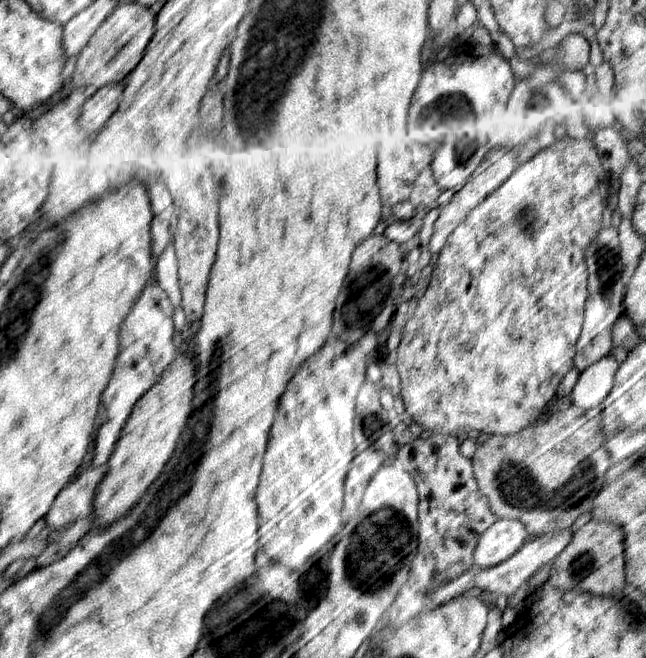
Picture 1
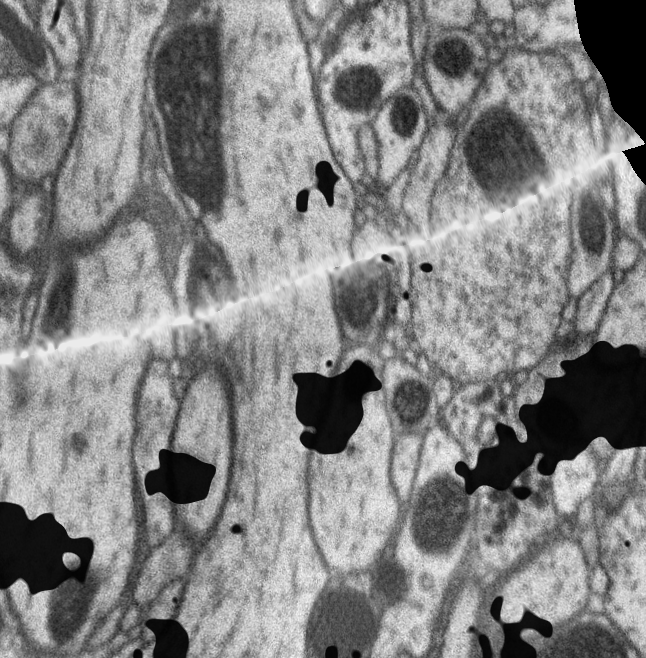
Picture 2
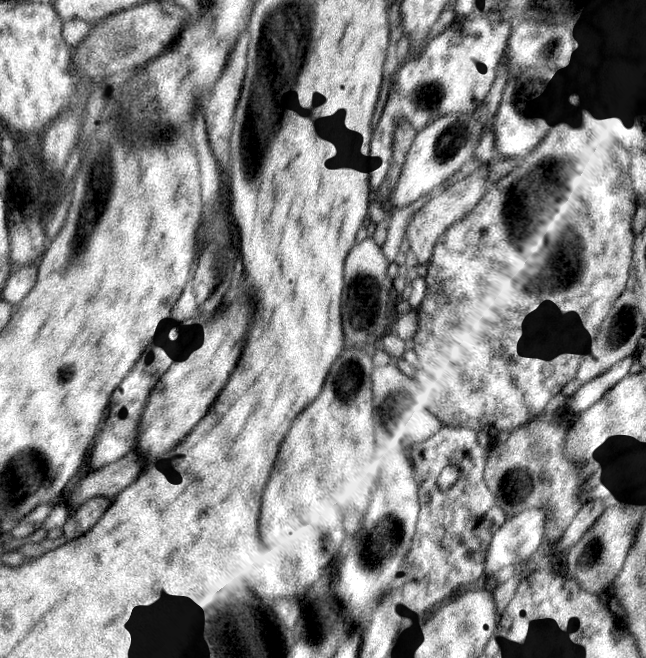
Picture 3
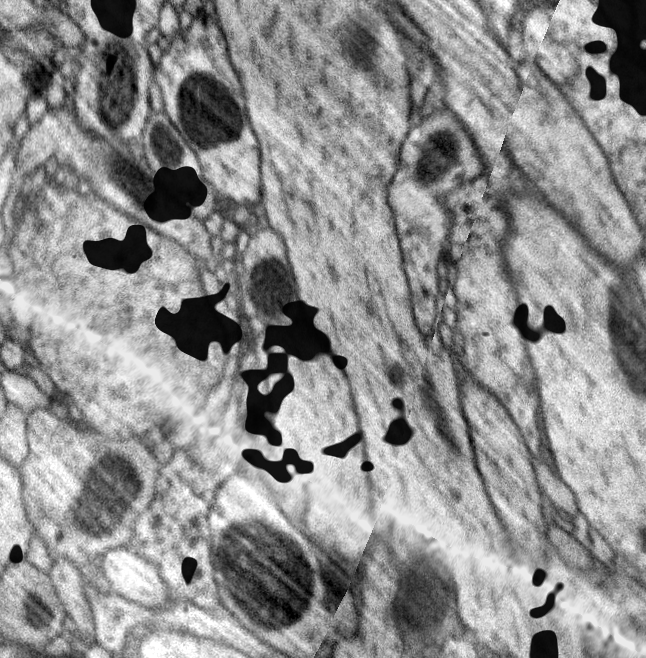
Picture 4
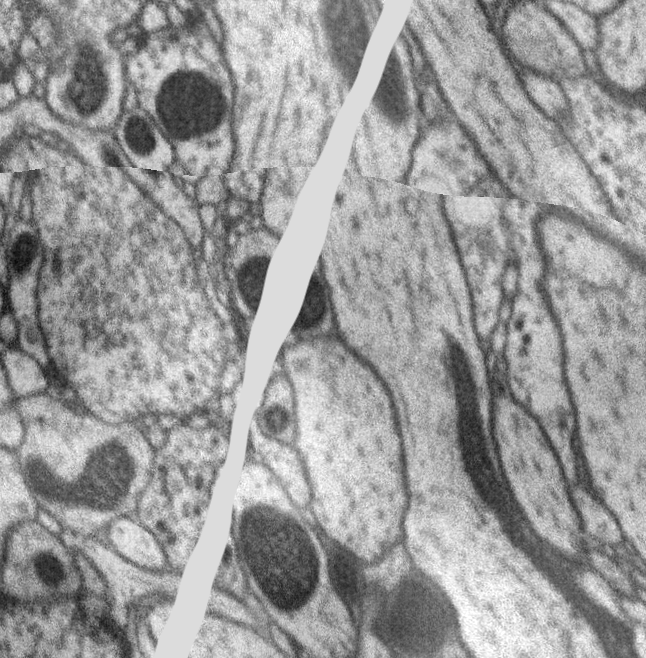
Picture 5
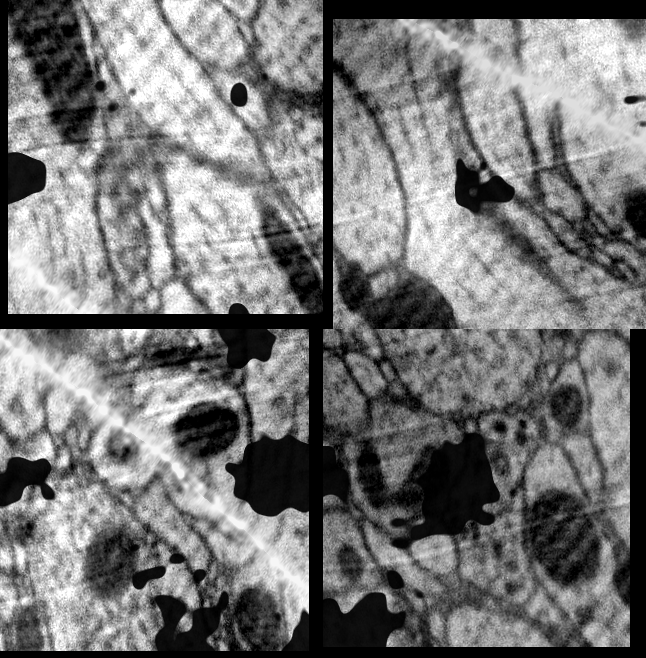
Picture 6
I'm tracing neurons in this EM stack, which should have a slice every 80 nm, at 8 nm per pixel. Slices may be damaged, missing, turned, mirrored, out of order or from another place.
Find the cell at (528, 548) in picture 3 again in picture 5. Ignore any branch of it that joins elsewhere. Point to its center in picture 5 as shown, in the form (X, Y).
(131, 541)

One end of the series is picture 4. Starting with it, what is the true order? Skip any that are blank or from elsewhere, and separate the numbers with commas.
4, 5, 1, 6, 2, 3

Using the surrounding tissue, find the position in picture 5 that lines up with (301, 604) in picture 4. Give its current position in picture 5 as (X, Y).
(306, 588)

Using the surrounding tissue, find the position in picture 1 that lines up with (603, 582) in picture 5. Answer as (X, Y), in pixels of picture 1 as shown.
(62, 564)

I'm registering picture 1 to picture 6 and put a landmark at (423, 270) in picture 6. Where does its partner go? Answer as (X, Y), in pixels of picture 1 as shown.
(232, 575)

